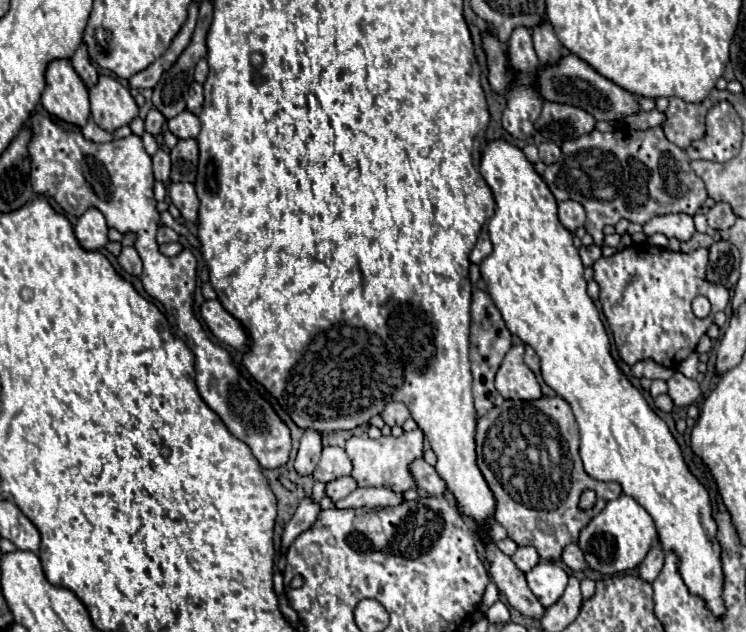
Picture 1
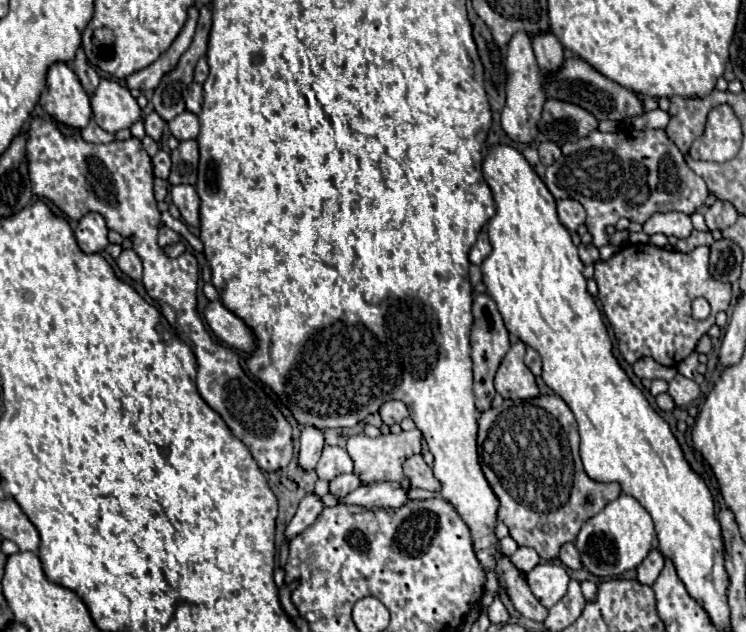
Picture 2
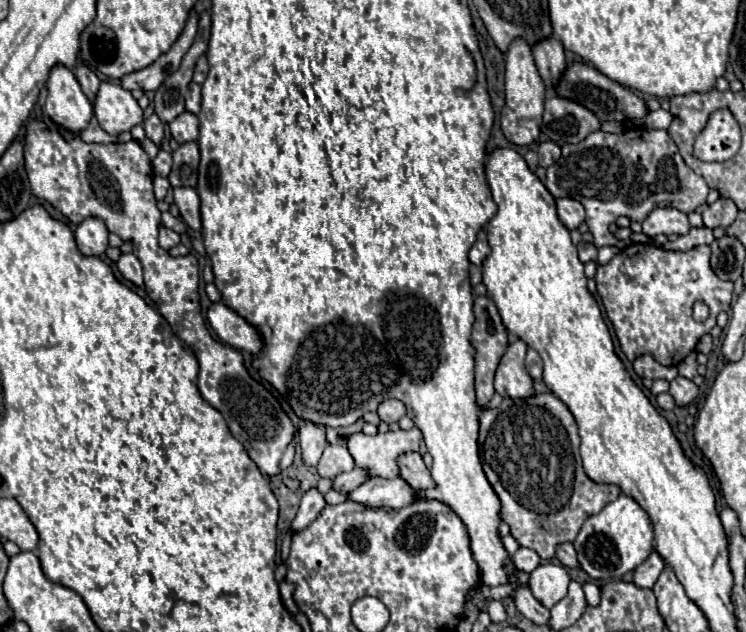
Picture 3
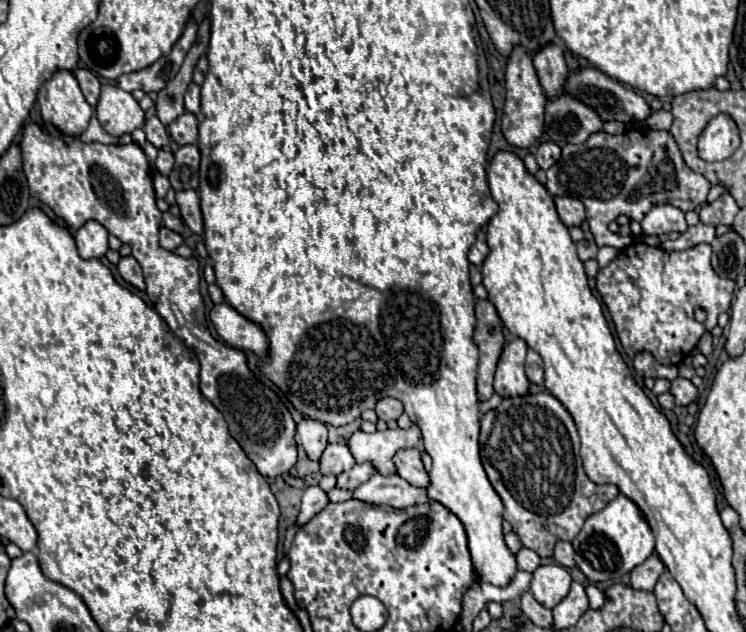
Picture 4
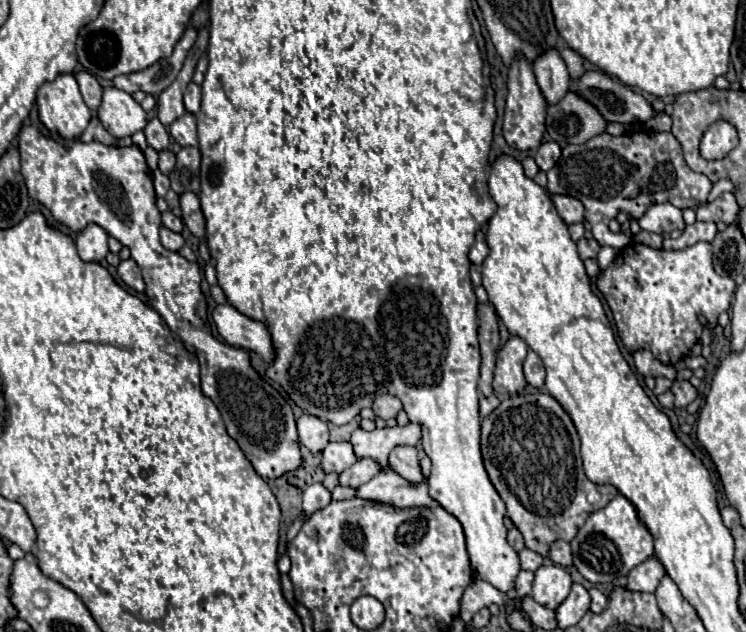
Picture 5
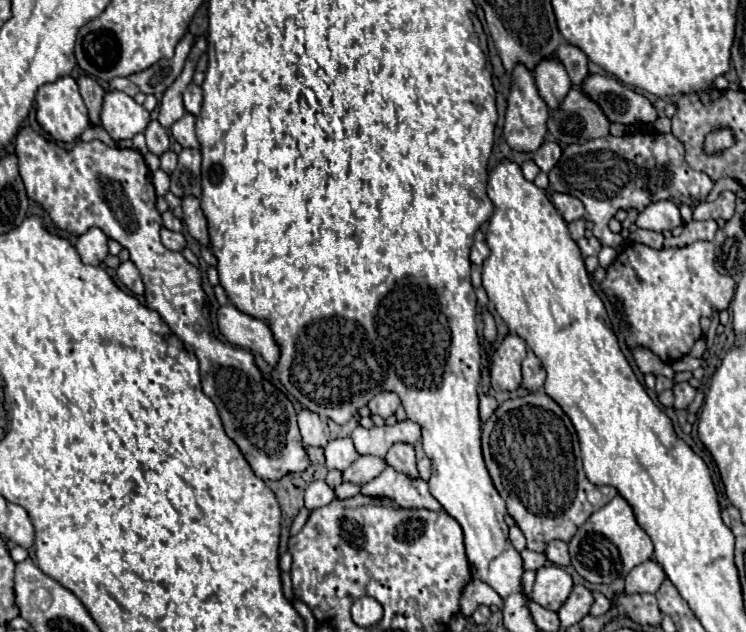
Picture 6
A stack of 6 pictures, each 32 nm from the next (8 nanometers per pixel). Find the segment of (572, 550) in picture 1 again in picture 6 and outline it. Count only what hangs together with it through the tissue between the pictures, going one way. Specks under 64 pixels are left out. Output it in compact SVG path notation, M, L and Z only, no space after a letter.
M552 540L546 546L546 558L556 564L556 566L566 566L570 564L570 556L568 556L568 544L562 540Z

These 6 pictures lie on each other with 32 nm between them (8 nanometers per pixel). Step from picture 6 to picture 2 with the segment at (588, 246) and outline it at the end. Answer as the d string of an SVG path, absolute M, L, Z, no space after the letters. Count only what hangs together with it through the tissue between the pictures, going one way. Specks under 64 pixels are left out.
M580 244L578 250L580 250L580 260L584 264L594 264L598 260L598 248L594 244Z

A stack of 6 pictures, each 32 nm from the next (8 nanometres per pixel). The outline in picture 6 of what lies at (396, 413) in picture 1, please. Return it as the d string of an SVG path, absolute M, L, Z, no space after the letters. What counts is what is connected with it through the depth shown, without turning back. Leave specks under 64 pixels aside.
M380 392L376 394L370 402L368 402L368 408L372 414L378 414L382 418L388 418L396 412L396 408L400 406L400 398L394 394L394 392Z

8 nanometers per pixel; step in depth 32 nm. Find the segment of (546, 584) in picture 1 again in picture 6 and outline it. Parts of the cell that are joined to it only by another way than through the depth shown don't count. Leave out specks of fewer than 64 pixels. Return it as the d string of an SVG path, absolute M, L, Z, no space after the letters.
M542 566L536 572L536 582L532 590L532 600L546 610L558 612L562 604L568 600L574 584L568 572L560 566Z

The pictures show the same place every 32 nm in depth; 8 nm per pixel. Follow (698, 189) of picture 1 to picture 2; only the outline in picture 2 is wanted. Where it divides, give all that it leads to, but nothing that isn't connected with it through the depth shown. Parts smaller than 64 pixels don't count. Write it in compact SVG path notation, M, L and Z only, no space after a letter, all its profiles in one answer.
M632 128L616 134L594 130L584 140L562 146L562 156L546 168L544 182L556 200L572 198L586 208L586 226L594 236L596 248L610 244L604 228L616 224L618 218L642 224L658 210L692 214L708 198L706 182L688 168L680 150L664 130Z

